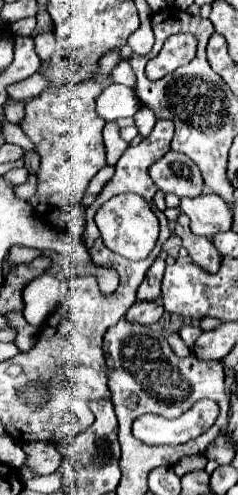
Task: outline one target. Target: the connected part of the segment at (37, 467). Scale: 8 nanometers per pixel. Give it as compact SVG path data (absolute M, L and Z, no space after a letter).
M27 442L21 448L27 454L25 466L35 474L53 474L61 464L61 454L47 442Z

